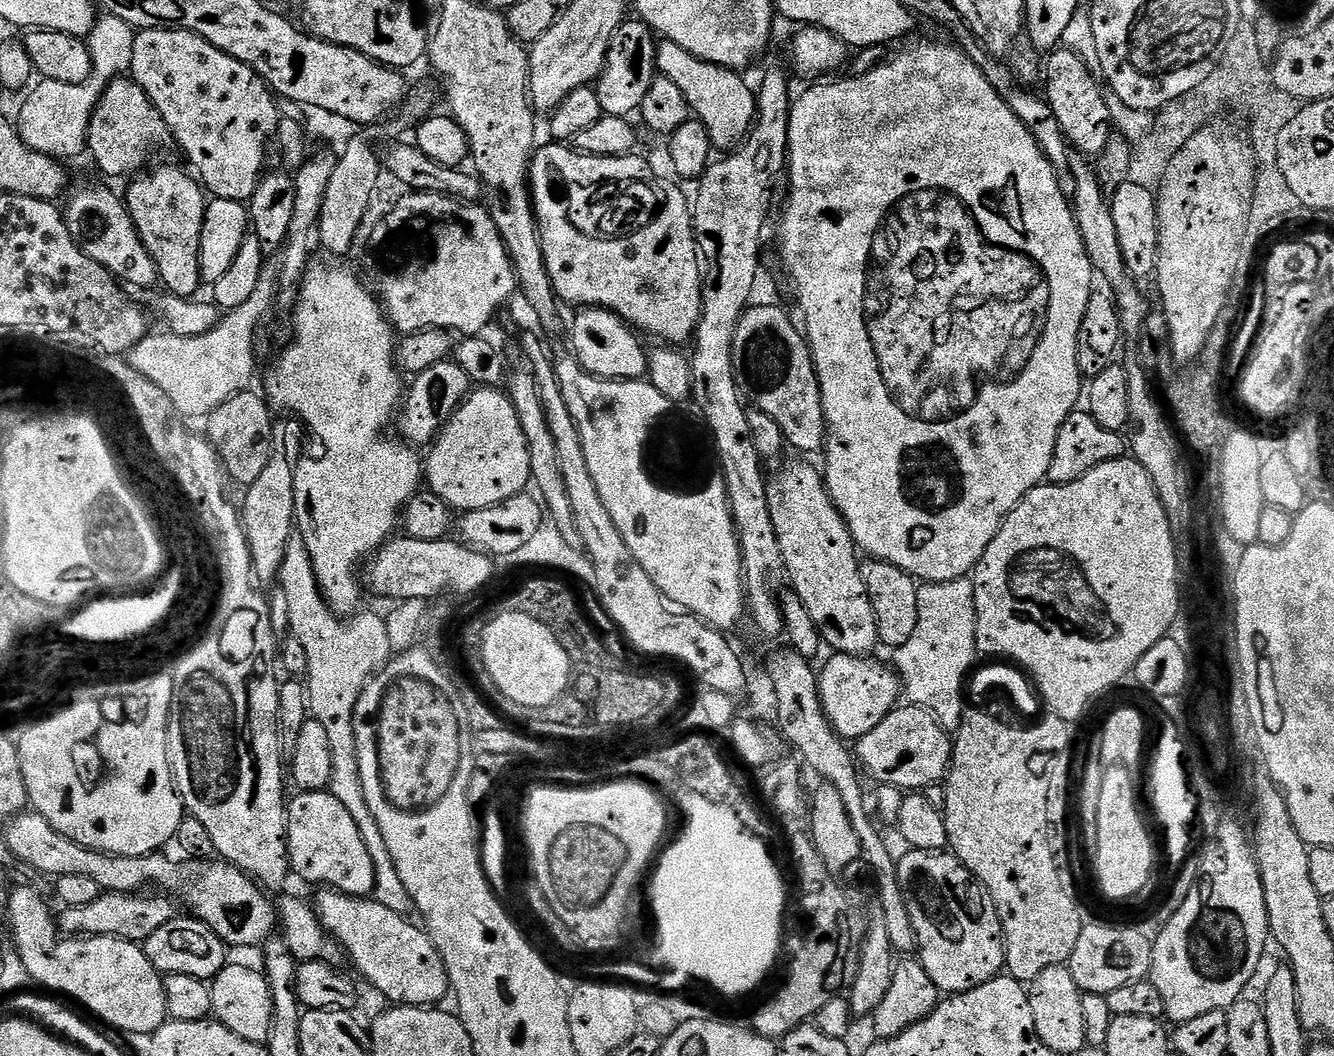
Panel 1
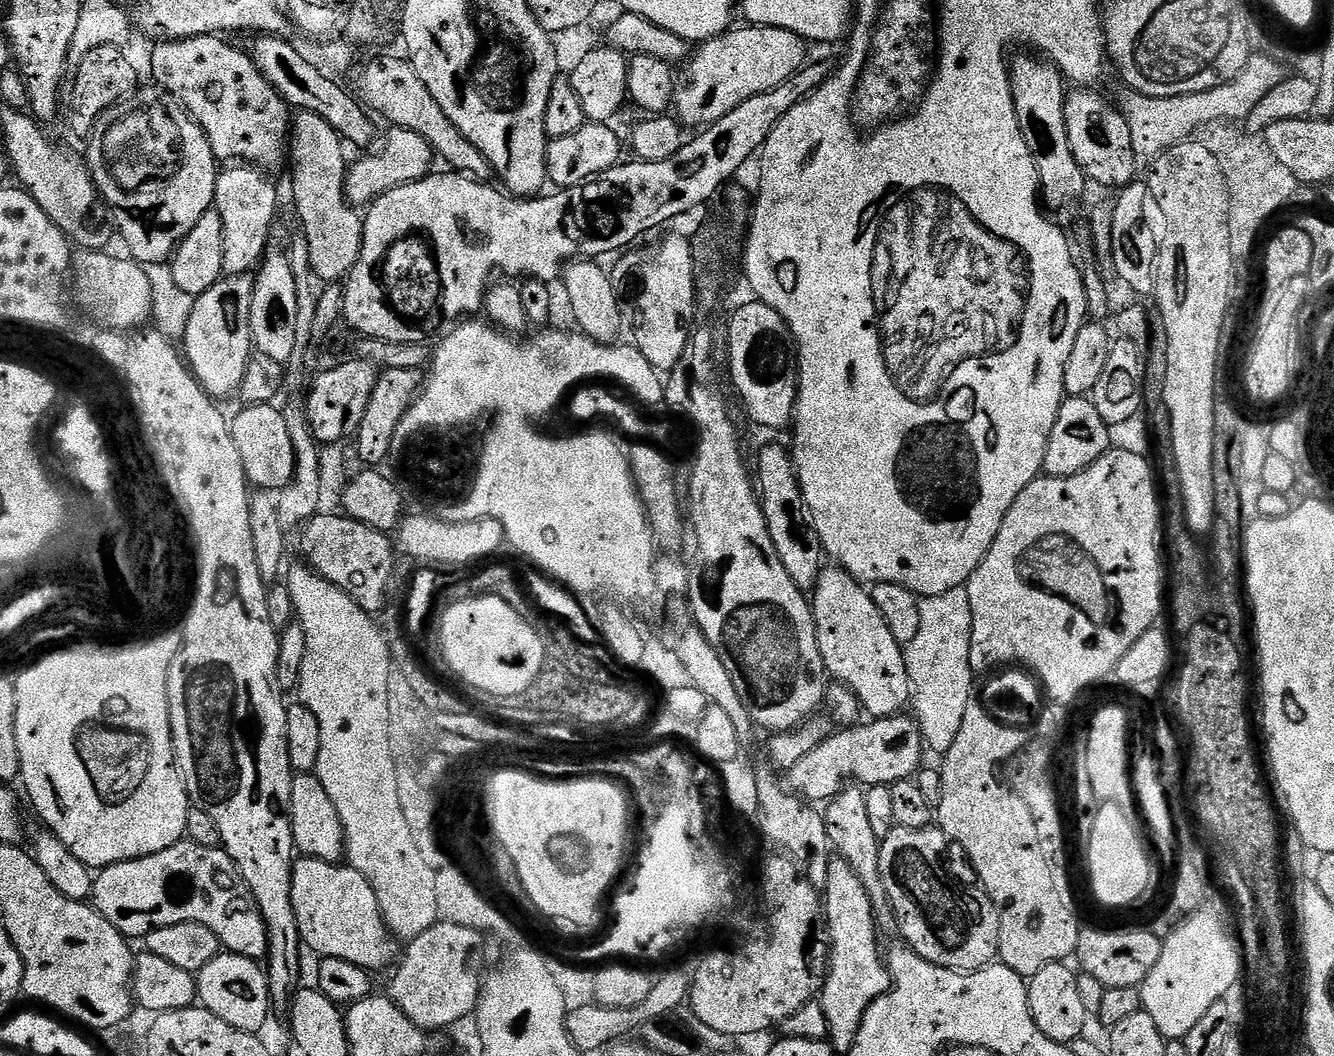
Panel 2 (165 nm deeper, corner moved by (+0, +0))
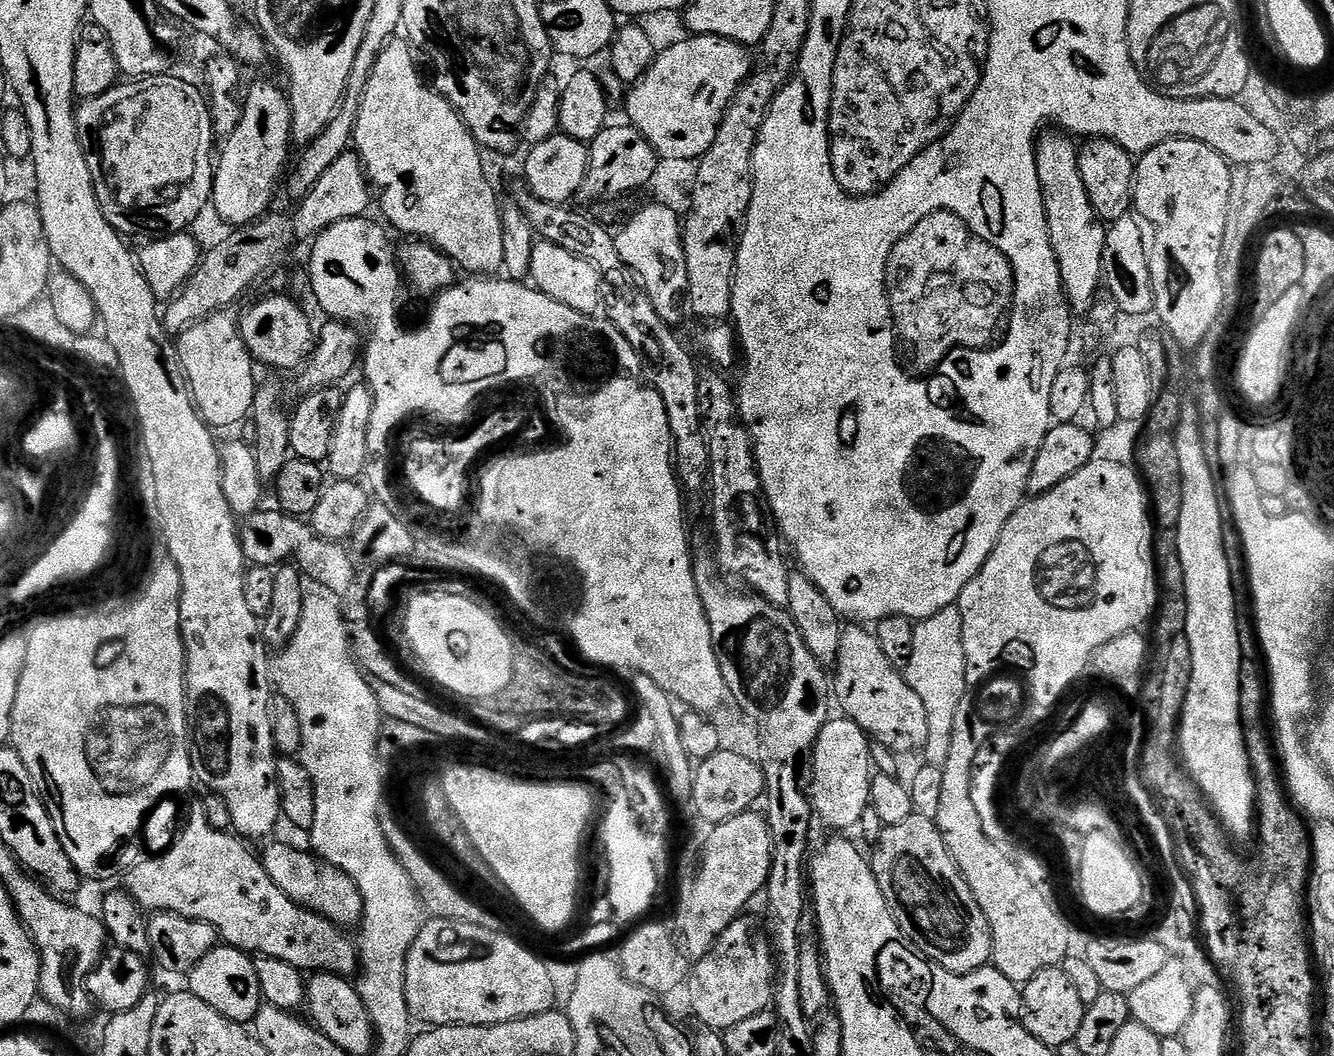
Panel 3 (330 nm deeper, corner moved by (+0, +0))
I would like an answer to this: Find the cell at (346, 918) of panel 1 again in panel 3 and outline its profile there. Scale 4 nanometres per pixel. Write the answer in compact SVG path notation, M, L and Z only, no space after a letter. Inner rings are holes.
M274 842L262 851L260 857L274 884L300 907L317 912L333 924L341 926L356 926L363 920L364 903L356 883L345 872L324 862L315 853L294 848L284 842Z

